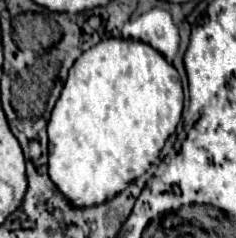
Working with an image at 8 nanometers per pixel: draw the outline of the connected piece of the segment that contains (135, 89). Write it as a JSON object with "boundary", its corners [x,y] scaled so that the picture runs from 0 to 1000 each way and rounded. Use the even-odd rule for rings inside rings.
{"boundary":[[[453,160],[377,202],[292,294],[267,387],[199,521],[208,555],[208,748],[292,832],[301,866],[360,874],[462,849],[547,765],[614,731],[708,580],[746,555],[775,471],[775,361],[750,294],[631,185],[521,160]]]}

